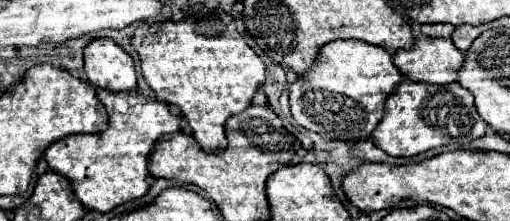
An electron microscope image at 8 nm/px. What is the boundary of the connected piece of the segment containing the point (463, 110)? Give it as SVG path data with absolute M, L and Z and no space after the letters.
M410 79L390 93L384 105L384 117L372 133L374 143L394 157L412 157L436 147L456 147L470 143L486 133L488 125L482 121L474 107L474 97L460 83L430 85L414 83Z

